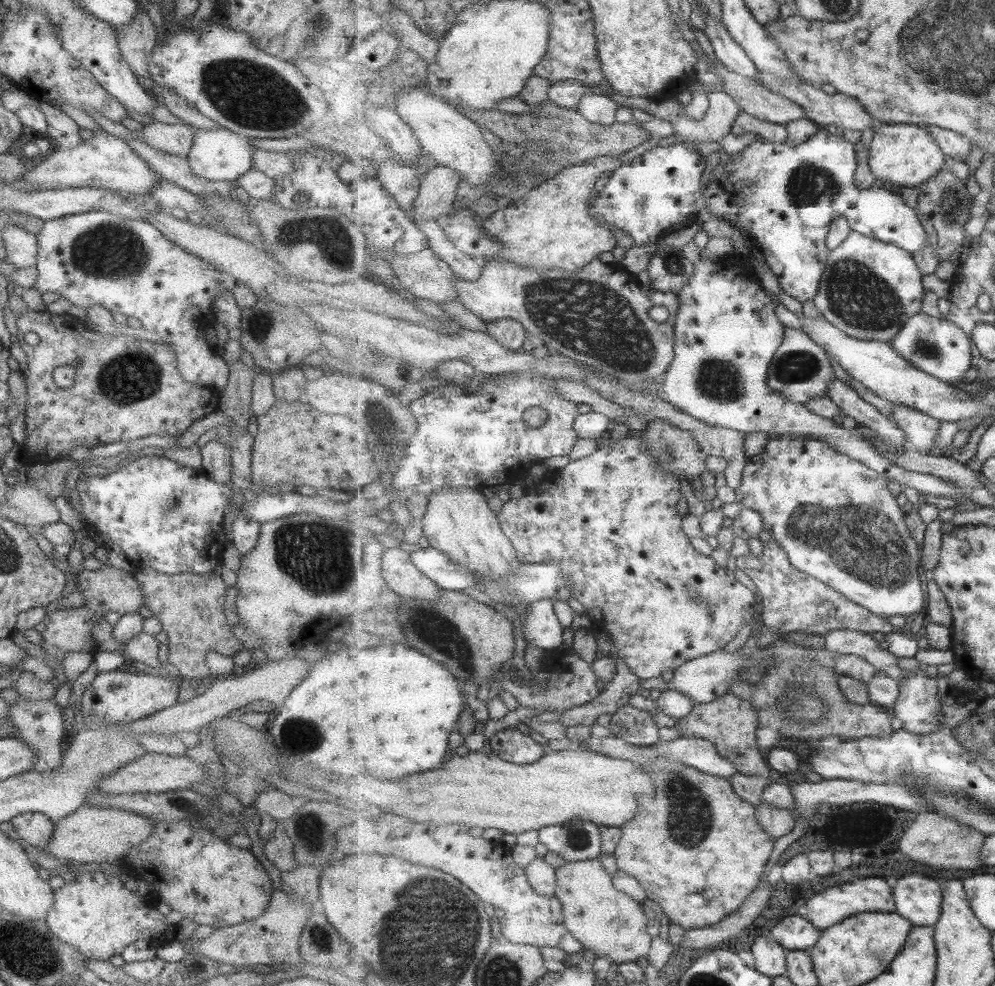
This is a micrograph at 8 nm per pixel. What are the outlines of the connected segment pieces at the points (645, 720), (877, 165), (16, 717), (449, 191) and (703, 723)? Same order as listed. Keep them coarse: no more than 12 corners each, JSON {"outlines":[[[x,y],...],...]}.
{"outlines":[[[627,705],[613,716],[613,736],[640,747],[660,740],[650,711]],[[880,124],[870,163],[881,181],[922,188],[947,165],[928,127]],[[18,697],[6,722],[34,748],[34,770],[62,765],[64,716],[48,700]],[[440,164],[423,174],[411,218],[436,221],[452,212],[462,184]],[[733,693],[700,703],[680,736],[718,745],[737,773],[767,780],[761,715]]]}

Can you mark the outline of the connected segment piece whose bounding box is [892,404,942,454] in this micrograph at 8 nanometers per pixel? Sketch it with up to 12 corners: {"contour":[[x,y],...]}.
{"contour":[[906,405],[892,416],[919,452],[934,454],[942,421]]}

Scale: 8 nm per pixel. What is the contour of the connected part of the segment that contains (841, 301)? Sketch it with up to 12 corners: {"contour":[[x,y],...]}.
{"contour":[[854,231],[815,305],[892,342],[923,313],[912,252]]}

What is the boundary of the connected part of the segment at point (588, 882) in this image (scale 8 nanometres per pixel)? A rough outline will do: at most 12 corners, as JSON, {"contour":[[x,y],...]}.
{"contour":[[602,860],[557,869],[567,926],[596,956],[648,957],[642,902]]}

